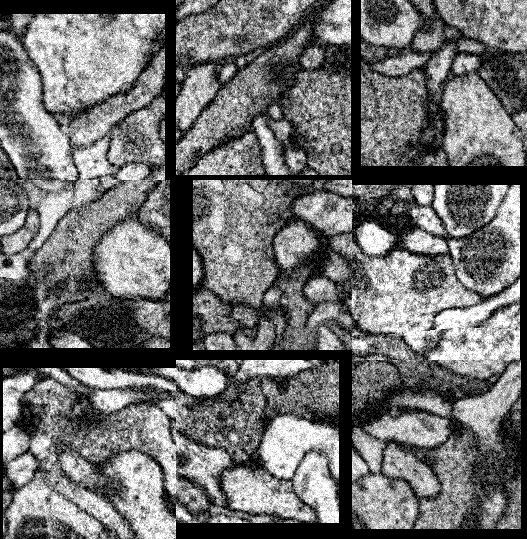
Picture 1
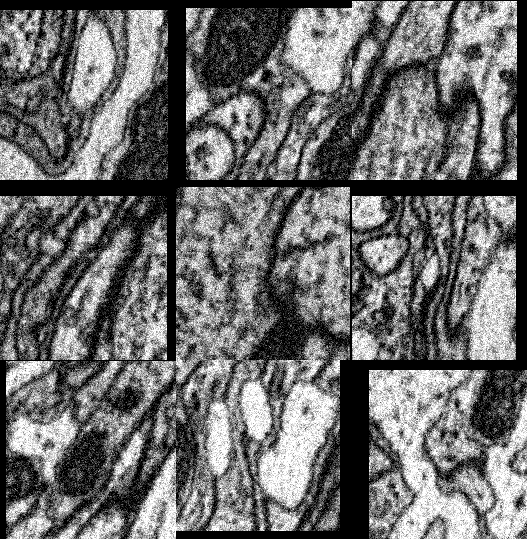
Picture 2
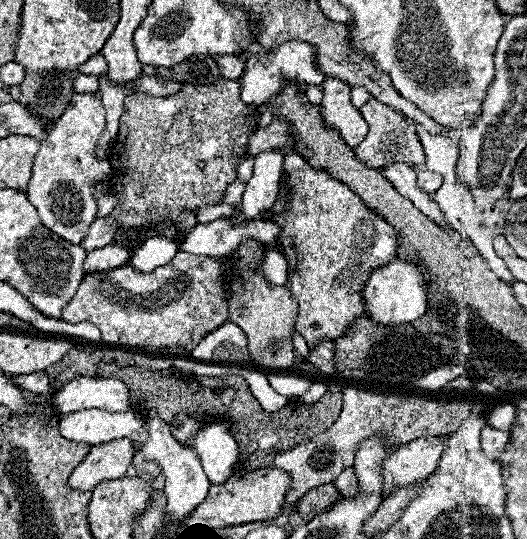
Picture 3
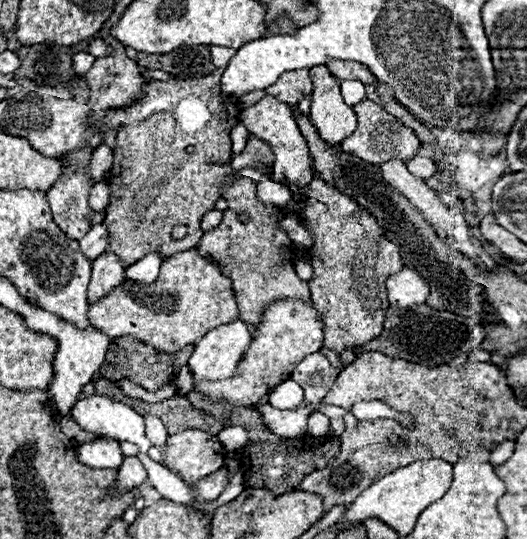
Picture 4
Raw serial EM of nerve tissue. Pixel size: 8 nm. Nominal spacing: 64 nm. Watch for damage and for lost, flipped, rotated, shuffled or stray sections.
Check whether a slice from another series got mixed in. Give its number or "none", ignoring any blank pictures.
2

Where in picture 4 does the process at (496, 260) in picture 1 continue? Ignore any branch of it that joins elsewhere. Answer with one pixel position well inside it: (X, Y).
(9, 233)

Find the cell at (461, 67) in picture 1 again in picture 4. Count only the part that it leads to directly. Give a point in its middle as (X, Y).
(83, 61)

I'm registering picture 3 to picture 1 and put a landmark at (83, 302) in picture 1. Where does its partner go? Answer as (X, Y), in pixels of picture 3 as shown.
(421, 335)

